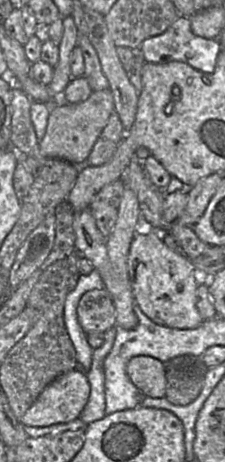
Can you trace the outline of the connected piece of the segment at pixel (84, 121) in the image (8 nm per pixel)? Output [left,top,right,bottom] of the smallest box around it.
[39,89,114,163]

